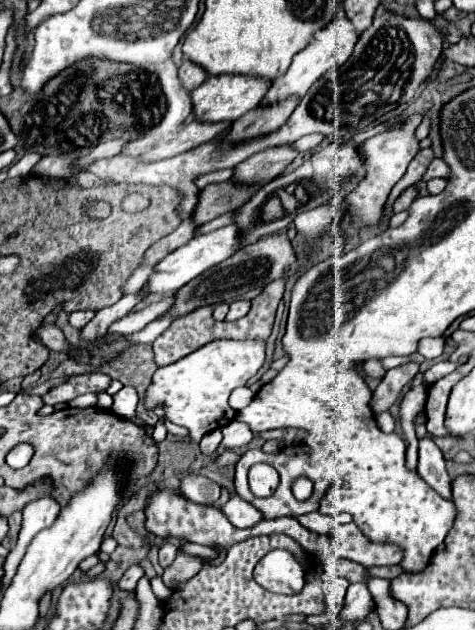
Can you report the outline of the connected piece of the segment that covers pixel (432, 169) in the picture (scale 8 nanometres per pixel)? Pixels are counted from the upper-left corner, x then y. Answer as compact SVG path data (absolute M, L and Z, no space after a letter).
M435 157L435 159L429 163L429 167L427 167L425 175L423 175L423 181L429 181L429 179L433 179L433 177L443 177L443 179L449 177L449 167L447 167L445 161L439 159L439 157Z

